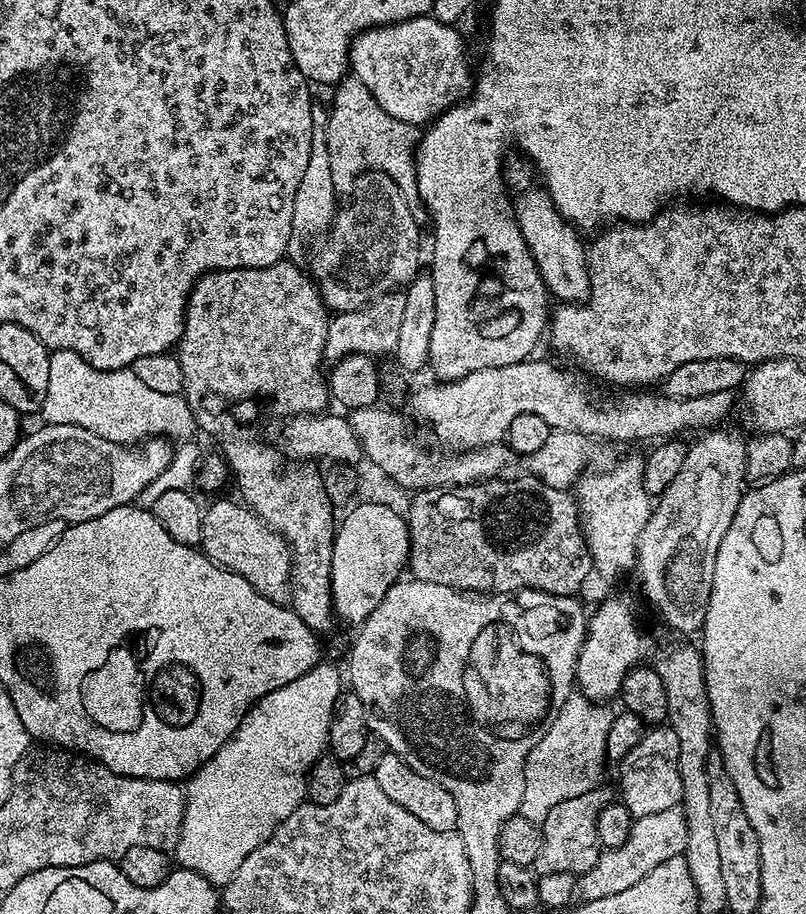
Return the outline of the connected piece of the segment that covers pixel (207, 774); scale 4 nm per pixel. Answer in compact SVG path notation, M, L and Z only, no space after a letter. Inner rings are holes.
M321 662L315 664L306 674L302 674L302 678L298 678L294 682L286 682L286 686L278 686L278 690L263 696L244 715L238 730L234 730L234 734L222 745L218 750L218 754L214 754L214 758L207 760L193 776L188 777L184 802L184 821L180 831L180 839L174 845L174 860L179 867L188 868L192 872L198 873L199 876L208 880L211 884L217 886L227 884L228 879L234 874L234 870L238 870L238 866L242 866L242 862L246 862L248 855L258 846L262 846L262 842L266 842L274 834L276 827L282 822L286 822L286 818L290 818L290 814L294 814L294 810L305 803L308 791L308 772L312 769L313 762L319 756L325 755L328 746L328 731L330 730L330 718L334 710L334 702L339 698L342 691L340 676L342 680L341 669L339 672L334 665Z

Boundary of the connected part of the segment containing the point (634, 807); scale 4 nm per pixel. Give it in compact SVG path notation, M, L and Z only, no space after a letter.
M665 727L660 731L664 732L658 733L657 736L645 735L644 739L638 742L638 746L634 746L634 750L630 750L630 754L626 754L626 758L622 758L618 762L618 768L620 768L618 796L622 803L628 807L633 817L658 814L662 810L670 810L681 803L682 778L678 770L678 754L680 753L678 734L674 734L674 730L670 727Z

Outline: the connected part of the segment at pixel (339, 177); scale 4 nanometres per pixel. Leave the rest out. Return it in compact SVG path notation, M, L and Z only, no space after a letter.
M345 78L335 85L332 104L328 111L326 146L329 148L330 166L333 168L333 182L337 193L344 194L363 172L373 168L373 173L391 178L401 194L420 192L418 182L412 184L412 171L416 169L418 132L413 125L403 124L398 118L390 118L382 106L354 78Z

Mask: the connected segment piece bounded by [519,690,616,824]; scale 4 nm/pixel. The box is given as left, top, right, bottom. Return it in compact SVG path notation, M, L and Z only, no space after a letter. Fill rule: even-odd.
M578 690L567 696L546 734L527 754L523 766L523 798L519 815L541 824L546 814L559 802L588 794L590 790L601 787L607 759L606 736L616 713L610 707L612 706L608 704L592 703Z

